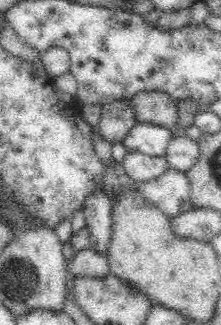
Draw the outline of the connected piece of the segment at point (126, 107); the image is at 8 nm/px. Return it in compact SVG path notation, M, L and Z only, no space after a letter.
M119 100L102 106L100 123L96 128L108 143L114 145L121 142L128 130L137 123L130 101Z

